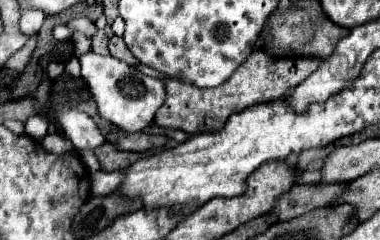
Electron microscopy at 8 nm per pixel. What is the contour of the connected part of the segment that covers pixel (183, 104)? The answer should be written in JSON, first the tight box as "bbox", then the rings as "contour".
{"bbox":[156,50,322,134],"contour":[[[256,50],[238,70],[232,74],[230,80],[216,88],[198,88],[194,84],[184,84],[180,80],[166,80],[166,102],[156,112],[156,124],[160,128],[174,128],[184,130],[186,134],[198,134],[198,132],[218,132],[226,124],[226,120],[256,102],[270,102],[276,98],[282,98],[286,90],[292,90],[298,86],[298,82],[304,82],[322,60],[318,58],[274,58],[264,50]]]}

